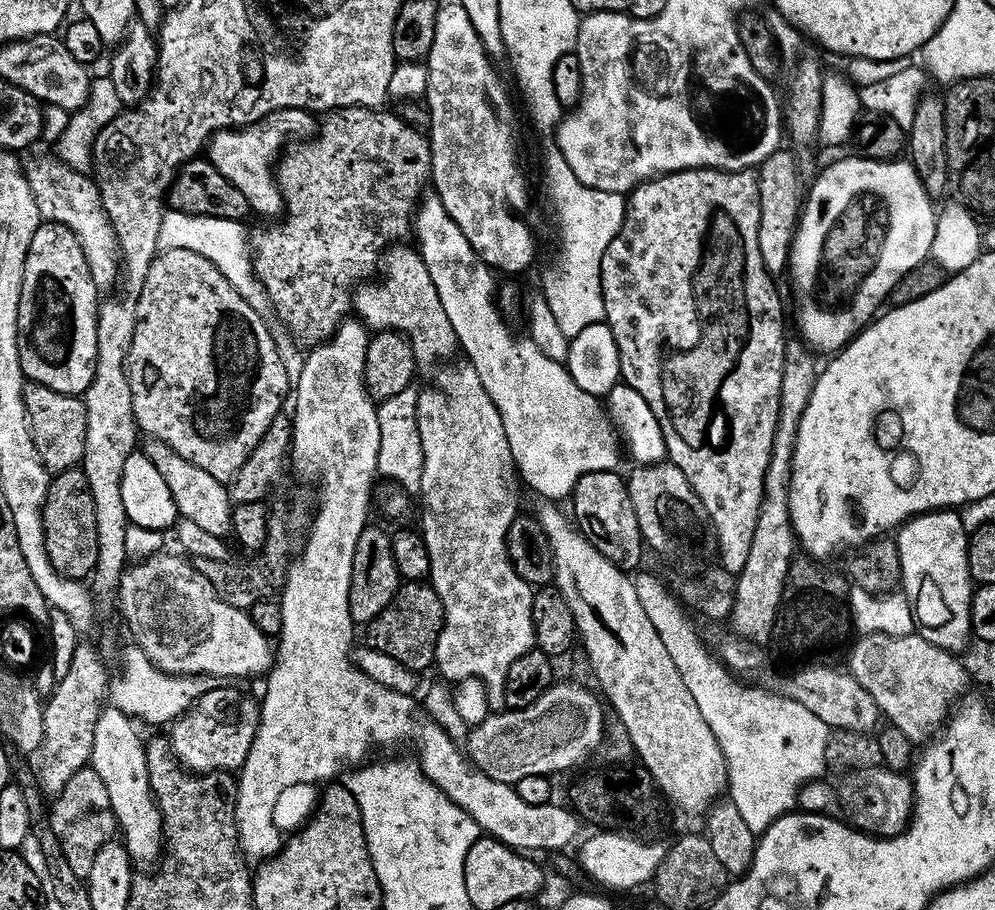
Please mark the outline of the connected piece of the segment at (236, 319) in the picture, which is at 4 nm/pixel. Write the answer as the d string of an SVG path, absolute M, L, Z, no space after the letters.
M169 248L157 251L150 262L150 270L146 270L146 282L142 282L142 294L136 299L136 321L134 322L134 338L130 342L128 351L128 381L130 382L130 398L132 399L132 409L139 431L145 432L145 437L153 440L166 442L174 450L174 454L182 454L186 462L194 462L194 466L206 470L206 474L214 474L214 478L228 482L236 475L237 470L250 458L250 450L262 442L262 434L274 422L274 418L281 415L284 404L284 395L289 395L290 381L286 374L286 366L280 357L280 349L276 346L276 336L274 332L264 325L265 317L242 298L230 286L230 282L210 262L210 258L202 258L202 254L194 254L194 250L170 250Z

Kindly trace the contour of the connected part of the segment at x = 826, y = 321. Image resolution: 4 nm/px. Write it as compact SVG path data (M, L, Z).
M855 154L849 160L836 160L816 181L812 189L807 189L806 199L802 204L799 221L796 225L796 237L792 239L792 253L788 259L787 271L792 272L792 296L796 299L796 324L800 327L799 339L807 344L809 349L817 353L828 352L835 354L860 331L868 327L870 321L881 311L880 303L892 292L892 287L903 278L907 272L912 272L925 259L929 259L931 243L934 242L937 209L932 209L934 200L924 189L914 166L908 158L895 159L865 159L860 154Z

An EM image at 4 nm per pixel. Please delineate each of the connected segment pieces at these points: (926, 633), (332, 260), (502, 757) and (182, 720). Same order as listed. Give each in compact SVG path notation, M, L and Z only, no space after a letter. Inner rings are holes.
M937 510L912 517L900 525L894 536L900 555L902 592L912 608L915 631L926 642L934 642L934 646L953 654L963 653L968 640L973 639L970 602L974 581L968 565L969 535L959 511Z
M337 108L319 121L318 134L297 143L300 144L297 148L289 147L275 165L276 185L280 188L284 199L284 213L282 219L276 222L281 224L276 224L273 228L264 228L257 236L251 237L252 271L256 273L256 280L264 287L271 311L276 311L277 318L288 327L285 328L287 335L291 336L297 345L322 344L336 333L340 321L349 315L352 308L354 286L367 281L371 277L368 275L375 268L377 271L382 260L382 253L389 247L390 242L401 241L407 232L409 235L414 224L414 213L432 179L432 146L429 137L413 124L406 123L395 111L384 111L375 108Z
M553 682L542 694L542 698L538 698L530 706L493 711L484 721L475 725L467 733L467 757L483 776L490 777L494 782L513 786L530 774L551 777L552 772L564 772L567 768L582 763L595 748L597 751L606 739L605 705L602 703L601 697L595 691L593 692L588 688L583 688L580 684Z
M212 686L171 725L172 733L167 733L166 739L172 745L172 753L187 771L193 774L232 772L246 762L259 725L257 697L244 696L240 688Z

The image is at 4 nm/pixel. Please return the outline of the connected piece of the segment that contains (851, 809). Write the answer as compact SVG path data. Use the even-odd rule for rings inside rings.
M879 764L874 767L851 769L843 776L845 777L840 784L837 783L836 793L845 815L850 816L849 821L853 827L874 833L880 838L897 836L905 831L912 815L912 801L915 799L912 781L905 773L890 771Z

